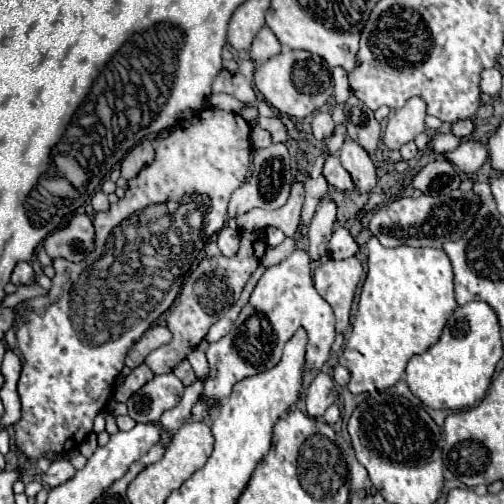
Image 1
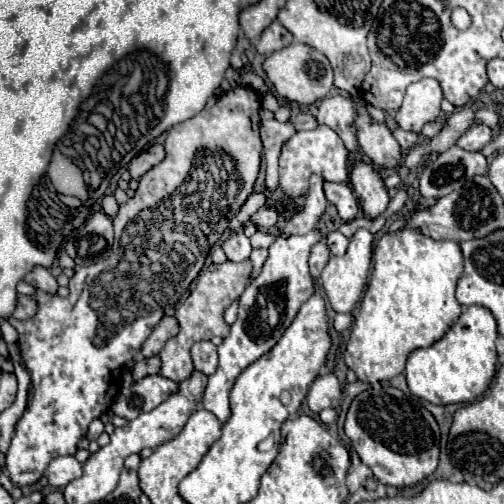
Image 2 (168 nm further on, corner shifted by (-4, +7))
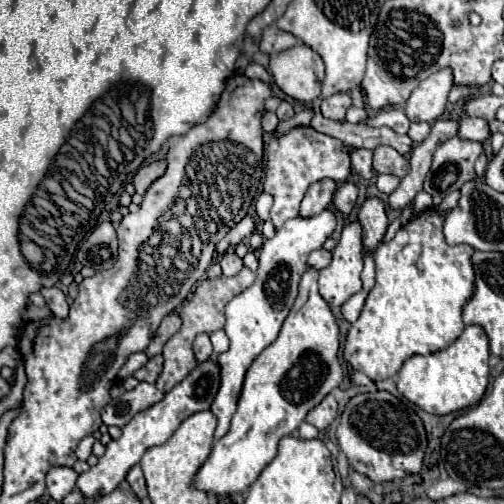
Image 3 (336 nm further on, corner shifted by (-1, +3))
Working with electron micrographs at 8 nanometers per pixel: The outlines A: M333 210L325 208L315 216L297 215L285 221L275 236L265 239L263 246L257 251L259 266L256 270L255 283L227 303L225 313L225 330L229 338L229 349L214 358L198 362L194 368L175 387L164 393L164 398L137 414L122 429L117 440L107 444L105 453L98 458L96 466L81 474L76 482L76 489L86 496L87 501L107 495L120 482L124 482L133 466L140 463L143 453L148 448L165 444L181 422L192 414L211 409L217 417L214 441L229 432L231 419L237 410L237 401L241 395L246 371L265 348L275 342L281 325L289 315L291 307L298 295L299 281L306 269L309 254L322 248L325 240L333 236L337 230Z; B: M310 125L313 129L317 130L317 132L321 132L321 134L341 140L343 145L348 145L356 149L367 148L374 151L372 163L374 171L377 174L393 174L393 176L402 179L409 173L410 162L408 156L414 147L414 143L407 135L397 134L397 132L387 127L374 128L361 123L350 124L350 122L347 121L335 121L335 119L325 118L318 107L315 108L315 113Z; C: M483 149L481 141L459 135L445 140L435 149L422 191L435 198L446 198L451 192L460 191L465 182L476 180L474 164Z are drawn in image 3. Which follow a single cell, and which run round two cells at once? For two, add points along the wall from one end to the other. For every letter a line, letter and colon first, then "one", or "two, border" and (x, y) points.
A: two, border (214, 357), (219, 365), (220, 383), (209, 406), (210, 408)
B: two, border (374, 150), (378, 145), (390, 145), (407, 157)
C: one

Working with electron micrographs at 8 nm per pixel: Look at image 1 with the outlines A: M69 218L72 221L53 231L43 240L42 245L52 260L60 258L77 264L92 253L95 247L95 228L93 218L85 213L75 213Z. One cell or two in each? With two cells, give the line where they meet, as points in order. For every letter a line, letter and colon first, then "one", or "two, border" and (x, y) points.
A: one

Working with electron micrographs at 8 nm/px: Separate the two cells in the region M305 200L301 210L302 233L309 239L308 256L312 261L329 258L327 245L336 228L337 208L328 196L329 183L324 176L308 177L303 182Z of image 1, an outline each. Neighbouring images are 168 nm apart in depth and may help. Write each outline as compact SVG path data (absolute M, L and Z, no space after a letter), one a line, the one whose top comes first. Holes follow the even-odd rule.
M324 176L308 177L303 182L305 190L305 200L301 210L301 229L304 235L307 234L307 228L313 219L315 209L323 198L328 196L329 183Z
M326 196L315 209L313 219L307 228L309 239L308 256L312 261L325 261L329 258L327 245L336 228L337 208L332 198Z

